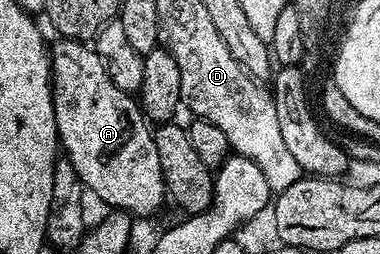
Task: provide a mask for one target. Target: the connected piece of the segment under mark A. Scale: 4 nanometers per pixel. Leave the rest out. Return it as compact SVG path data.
M59 38L57 42L50 47L50 73L58 140L66 158L72 161L83 186L109 208L123 210L136 217L150 215L157 210L158 213L163 208L163 201L166 201L166 183L163 181L152 127L142 113L139 100L131 92L120 90L112 77L108 77L106 62L93 46L77 39Z

